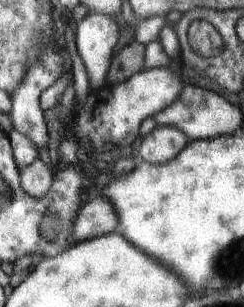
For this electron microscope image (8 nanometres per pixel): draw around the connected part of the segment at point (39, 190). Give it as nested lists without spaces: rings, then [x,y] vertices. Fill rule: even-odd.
[[[39,157],[26,169],[21,170],[20,184],[22,184],[22,190],[26,190],[26,194],[30,194],[32,198],[44,198],[52,187],[57,168],[46,164],[42,157]]]

